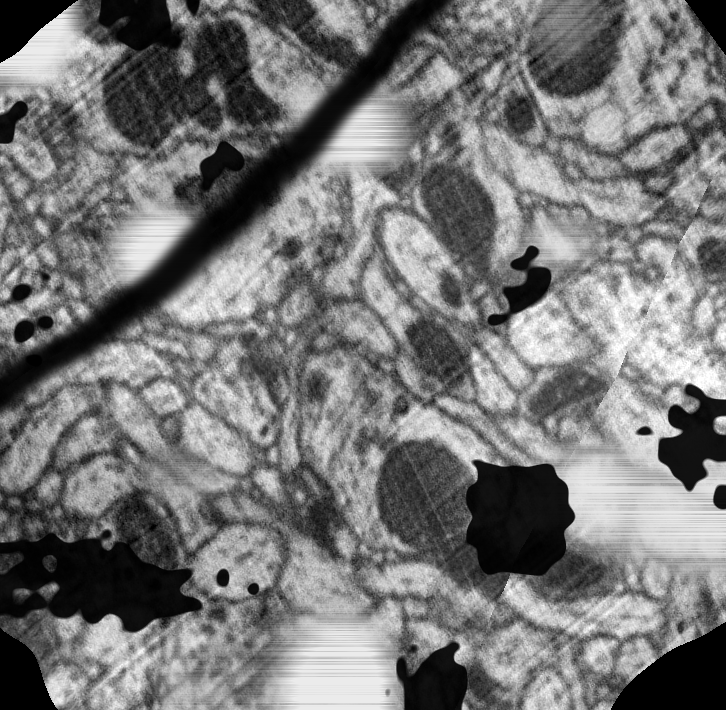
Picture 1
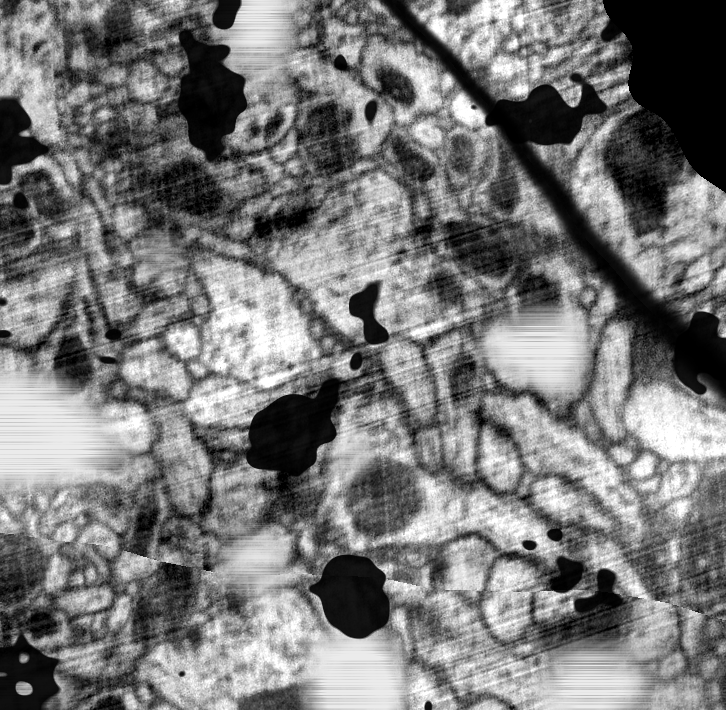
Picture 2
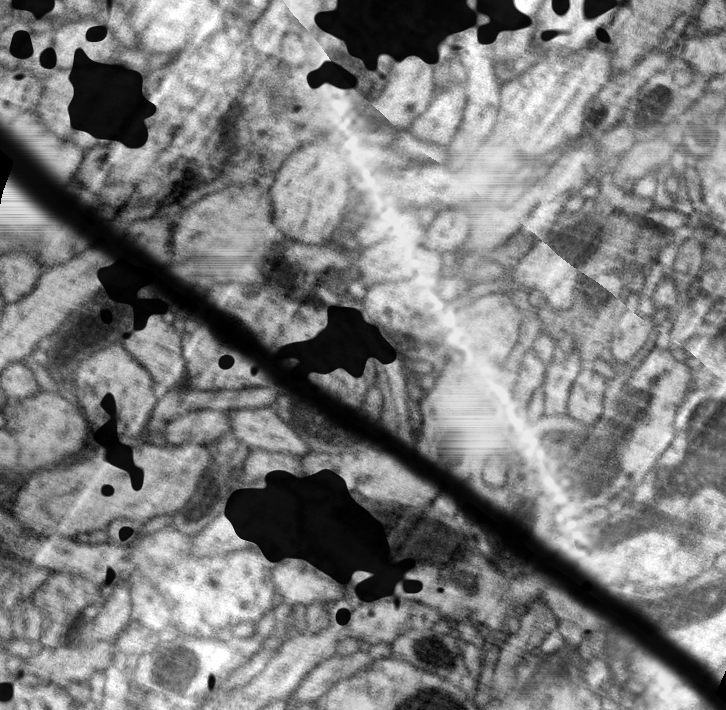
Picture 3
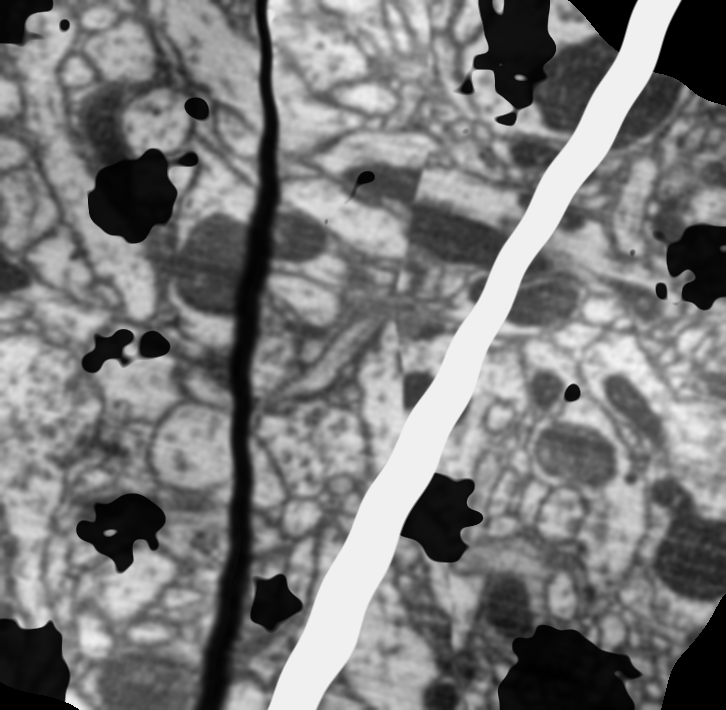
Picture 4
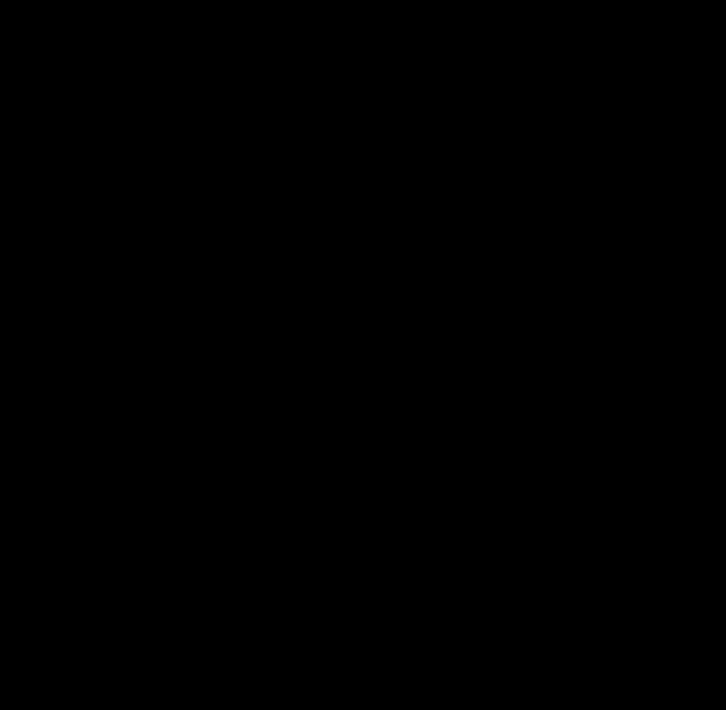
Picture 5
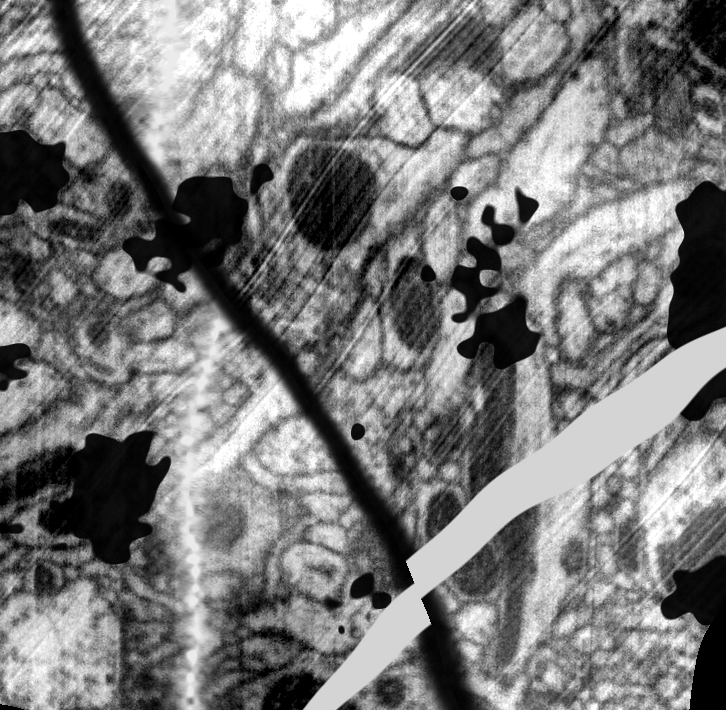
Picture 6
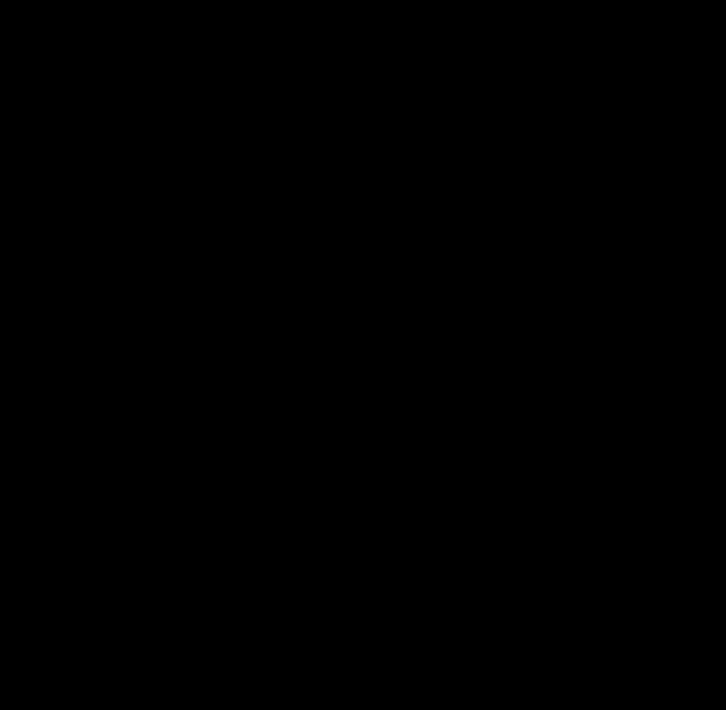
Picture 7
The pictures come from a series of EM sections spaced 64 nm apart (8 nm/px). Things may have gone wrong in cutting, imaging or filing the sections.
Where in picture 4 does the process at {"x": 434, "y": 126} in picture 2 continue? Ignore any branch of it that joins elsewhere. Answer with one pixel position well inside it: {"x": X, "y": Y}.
{"x": 575, "y": 334}

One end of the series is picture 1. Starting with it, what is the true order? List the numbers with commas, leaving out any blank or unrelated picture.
1, 3, 4, 6, 2

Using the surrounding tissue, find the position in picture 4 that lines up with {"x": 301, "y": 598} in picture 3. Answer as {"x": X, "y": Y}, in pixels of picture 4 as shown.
{"x": 390, "y": 93}

